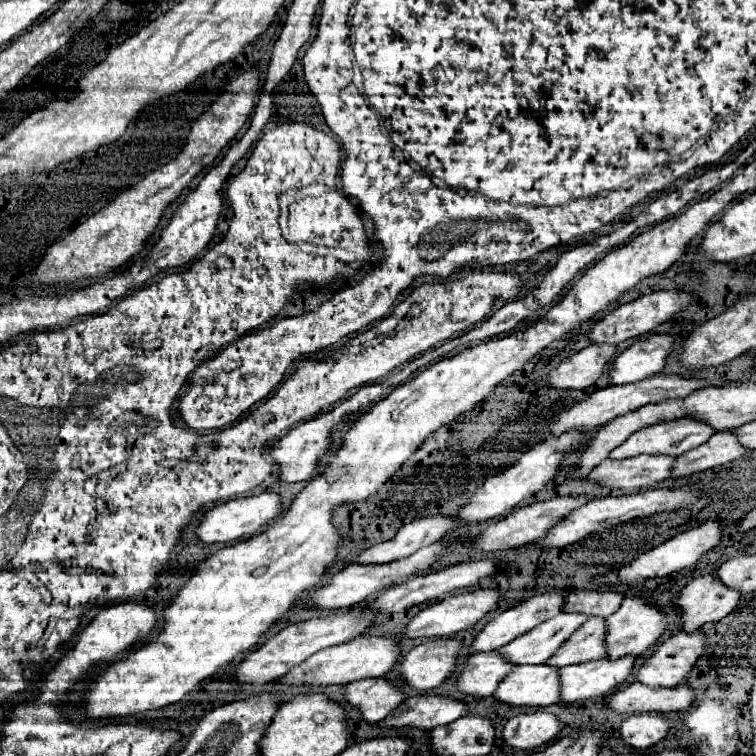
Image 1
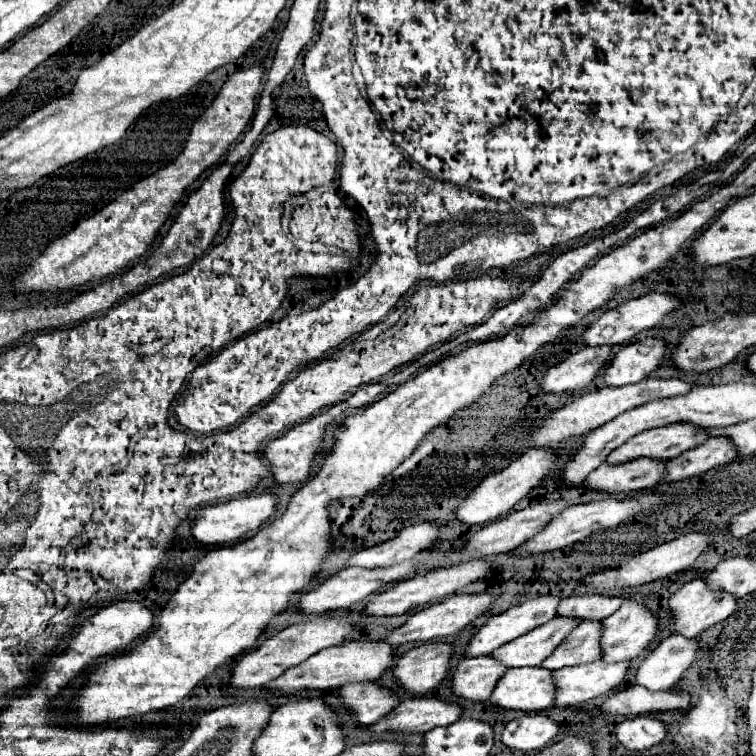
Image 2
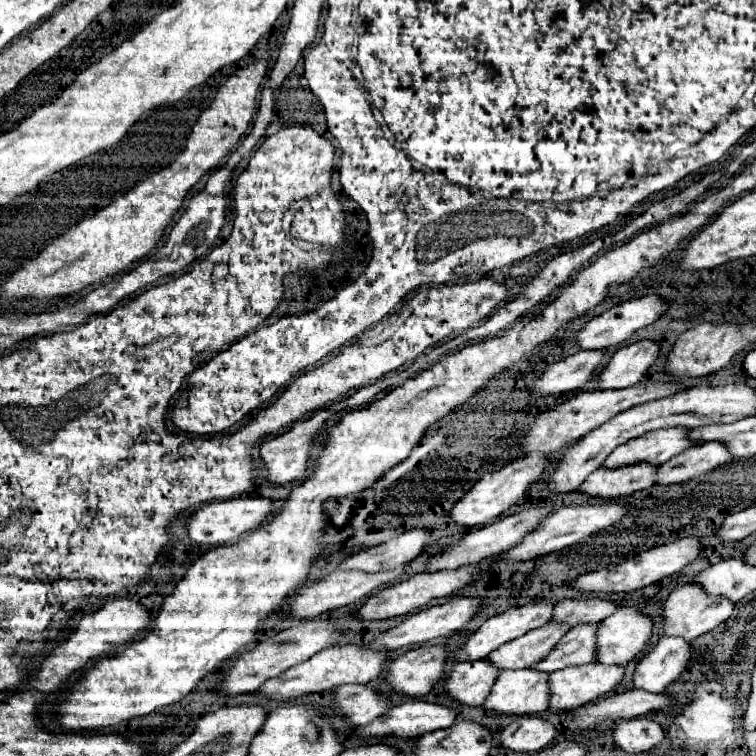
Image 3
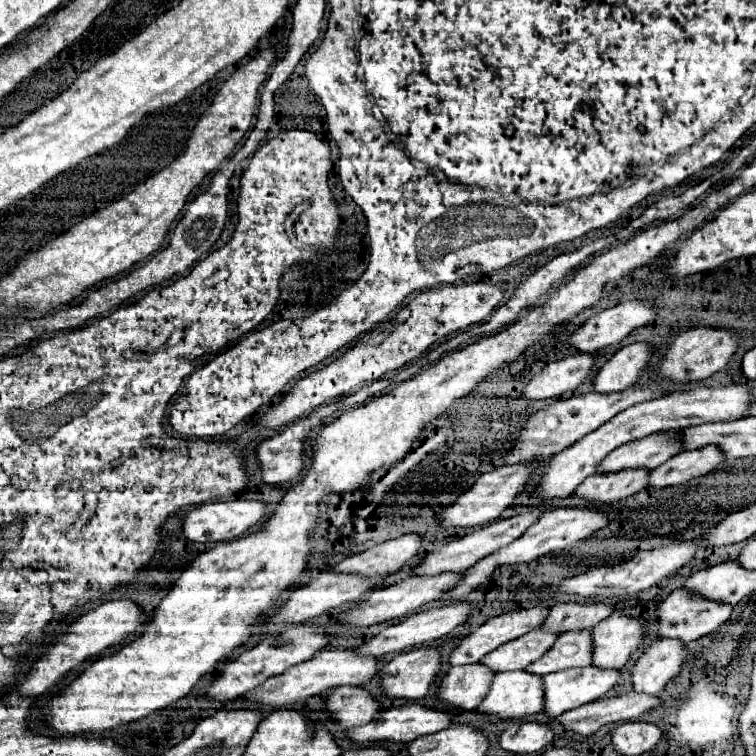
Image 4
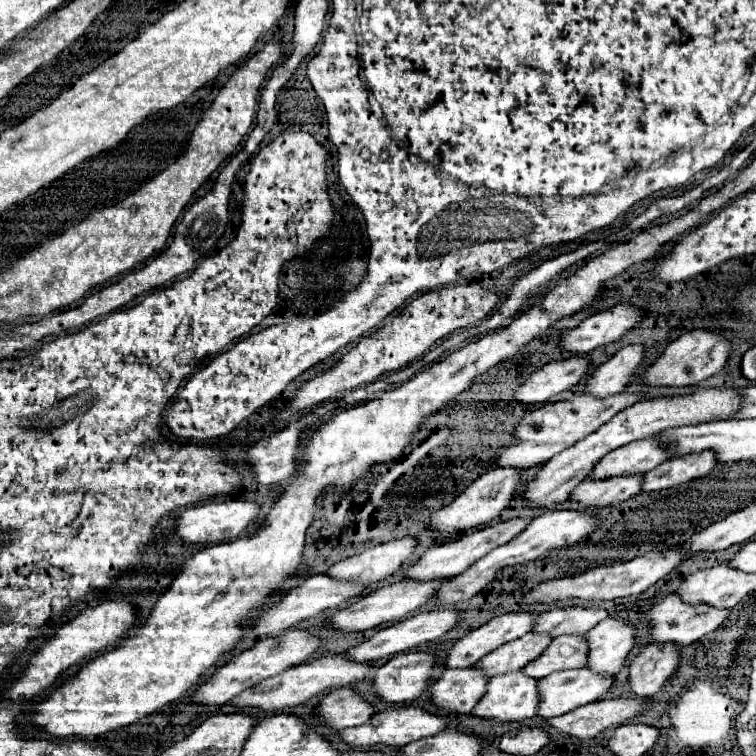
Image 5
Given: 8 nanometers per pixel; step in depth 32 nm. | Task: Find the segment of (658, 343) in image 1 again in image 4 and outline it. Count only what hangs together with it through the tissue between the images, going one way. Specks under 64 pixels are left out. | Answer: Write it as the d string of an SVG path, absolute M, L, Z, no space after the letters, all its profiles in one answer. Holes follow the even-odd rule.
M636 342L620 348L594 376L592 392L608 394L630 388L640 378L640 372L648 366L652 350L654 348L646 342Z

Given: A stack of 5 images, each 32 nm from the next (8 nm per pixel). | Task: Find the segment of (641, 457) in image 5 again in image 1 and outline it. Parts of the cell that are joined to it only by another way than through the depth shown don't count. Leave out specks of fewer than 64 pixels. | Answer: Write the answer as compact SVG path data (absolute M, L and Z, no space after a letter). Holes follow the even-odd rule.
M692 418L670 420L656 426L648 426L632 434L624 444L610 452L610 460L624 460L640 454L668 454L680 456L712 436L712 426L696 422Z

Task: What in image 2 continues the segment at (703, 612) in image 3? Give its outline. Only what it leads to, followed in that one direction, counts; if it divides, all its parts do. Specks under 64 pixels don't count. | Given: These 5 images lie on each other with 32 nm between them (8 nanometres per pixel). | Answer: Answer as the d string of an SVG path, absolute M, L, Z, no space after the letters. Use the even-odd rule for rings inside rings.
M700 578L692 580L692 582L684 584L680 590L676 590L668 600L668 616L672 620L670 632L680 634L684 638L696 638L710 626L726 620L734 612L734 608L736 608L734 596L730 596L726 592L712 592Z

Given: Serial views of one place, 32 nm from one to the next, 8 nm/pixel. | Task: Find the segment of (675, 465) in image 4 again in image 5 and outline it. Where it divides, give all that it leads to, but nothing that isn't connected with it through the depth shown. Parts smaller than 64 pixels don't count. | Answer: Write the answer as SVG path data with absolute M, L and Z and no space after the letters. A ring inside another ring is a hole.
M708 450L700 452L700 454L688 454L682 458L666 460L664 464L656 466L652 472L644 474L642 492L660 492L660 490L690 482L694 478L702 478L714 466L716 466L716 460L714 460L712 452L708 452Z

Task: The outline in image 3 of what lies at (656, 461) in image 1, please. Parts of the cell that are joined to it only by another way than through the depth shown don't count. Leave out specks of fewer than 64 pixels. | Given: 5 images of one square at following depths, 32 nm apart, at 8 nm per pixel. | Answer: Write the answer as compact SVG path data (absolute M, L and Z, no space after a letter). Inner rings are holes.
M634 464L616 470L598 468L584 480L584 484L580 484L578 492L586 494L588 498L618 500L634 492L652 488L656 470L658 466L650 466L650 464Z

